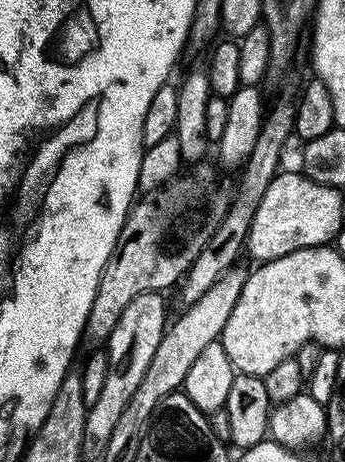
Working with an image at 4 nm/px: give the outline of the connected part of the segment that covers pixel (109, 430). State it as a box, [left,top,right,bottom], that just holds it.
[85,291,167,445]

